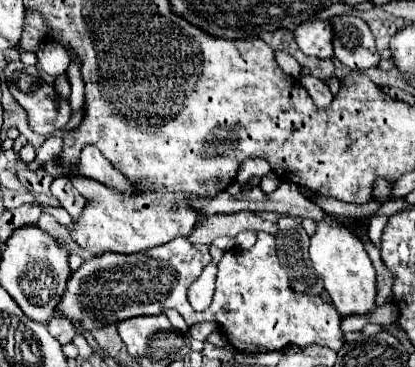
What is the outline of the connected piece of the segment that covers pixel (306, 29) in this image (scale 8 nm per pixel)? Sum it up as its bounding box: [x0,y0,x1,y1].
[295,21,333,57]

